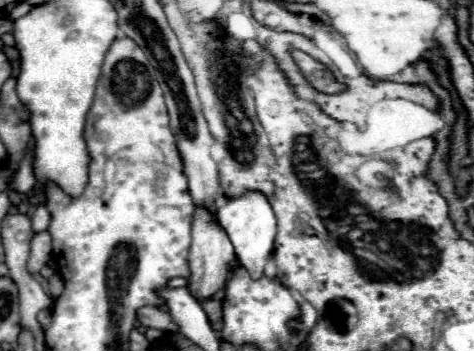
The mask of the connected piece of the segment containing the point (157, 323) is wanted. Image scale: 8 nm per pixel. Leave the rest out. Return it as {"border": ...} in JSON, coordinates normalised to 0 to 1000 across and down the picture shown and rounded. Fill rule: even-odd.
{"border":[[[306,872],[306,877],[293,877],[289,883],[289,912],[297,917],[297,929],[314,929],[314,934],[331,934],[340,946],[361,946],[369,952],[373,946],[373,929],[361,917],[357,895],[344,889],[340,877],[331,872]]]}

